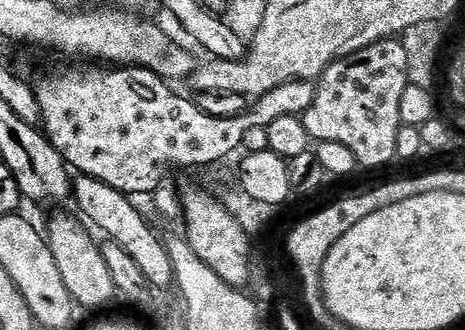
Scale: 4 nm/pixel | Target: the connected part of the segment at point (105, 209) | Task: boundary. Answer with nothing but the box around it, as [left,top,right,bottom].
[72,175,175,288]

